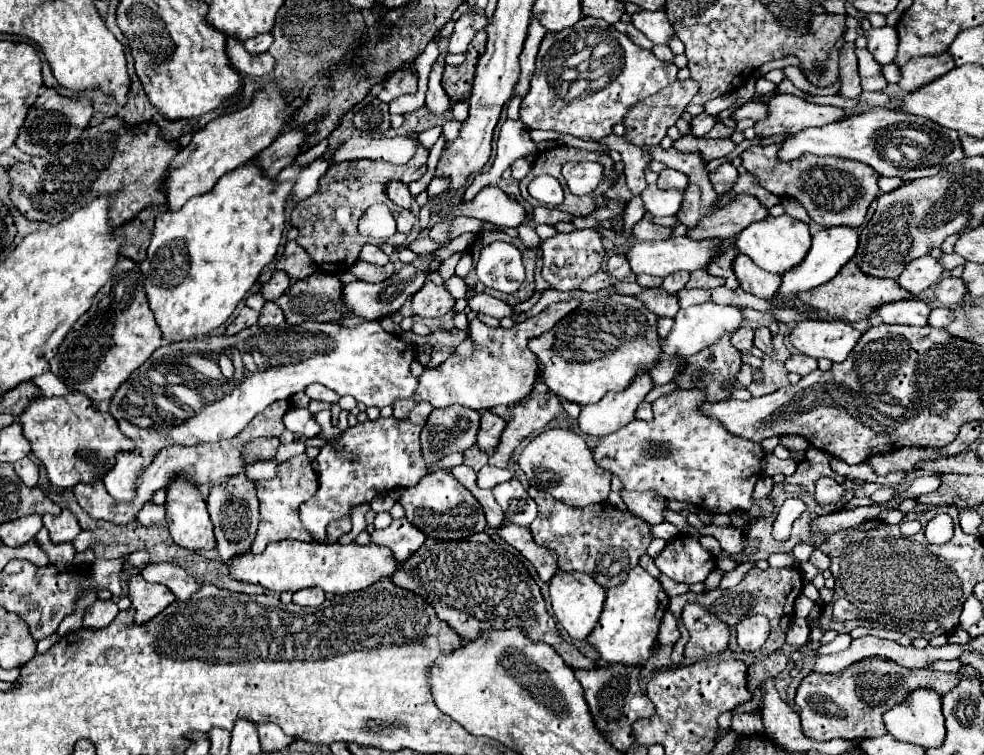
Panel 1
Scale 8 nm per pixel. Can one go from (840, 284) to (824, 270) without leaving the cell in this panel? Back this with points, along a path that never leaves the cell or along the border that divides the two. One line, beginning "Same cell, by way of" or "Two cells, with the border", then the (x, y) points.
Two cells, with the border (797, 299), (798, 294), (827, 284), (853, 259)

